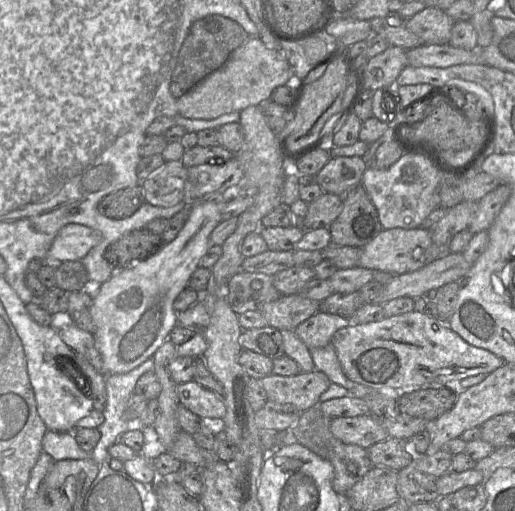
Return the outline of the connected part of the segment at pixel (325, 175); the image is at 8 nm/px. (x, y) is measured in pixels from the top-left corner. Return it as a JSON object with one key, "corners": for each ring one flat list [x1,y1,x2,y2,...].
{"corners":[[360,156,331,157,316,175,315,182,324,193,344,196,351,188,361,184,367,163]]}

